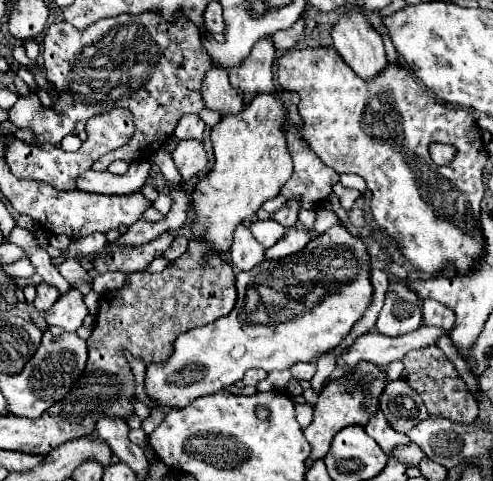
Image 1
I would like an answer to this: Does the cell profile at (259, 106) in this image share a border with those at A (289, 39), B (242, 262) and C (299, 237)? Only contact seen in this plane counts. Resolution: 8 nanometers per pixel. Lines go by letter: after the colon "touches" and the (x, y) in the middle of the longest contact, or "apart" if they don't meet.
A: apart
B: touches (233, 236)
C: apart

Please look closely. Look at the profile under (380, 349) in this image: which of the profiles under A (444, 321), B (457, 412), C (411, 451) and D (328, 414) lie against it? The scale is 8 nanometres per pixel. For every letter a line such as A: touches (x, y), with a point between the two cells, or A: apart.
A: touches (435, 326)
B: touches (417, 348)
C: apart
D: touches (369, 362)

